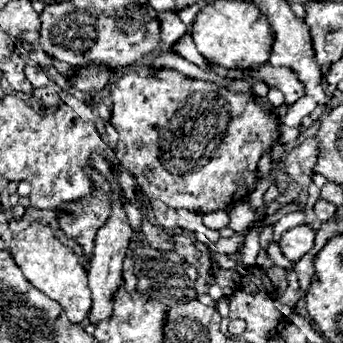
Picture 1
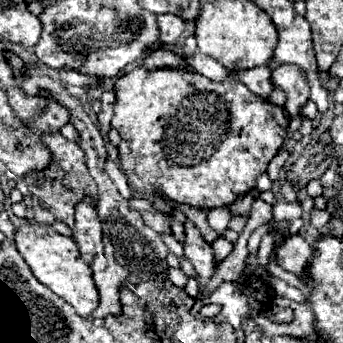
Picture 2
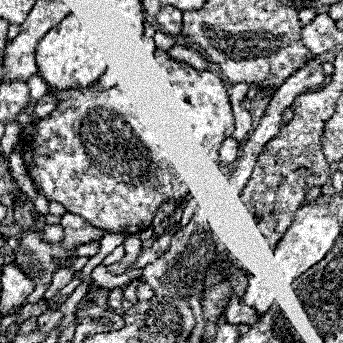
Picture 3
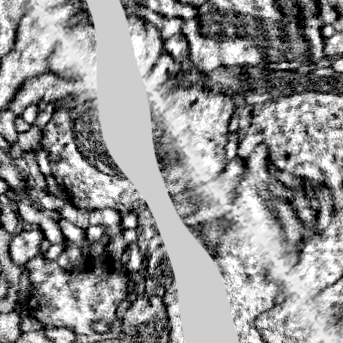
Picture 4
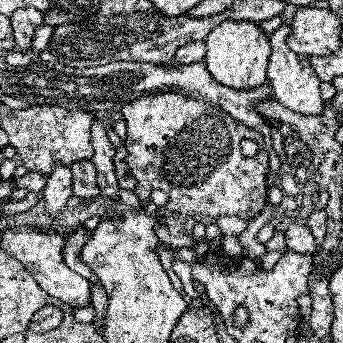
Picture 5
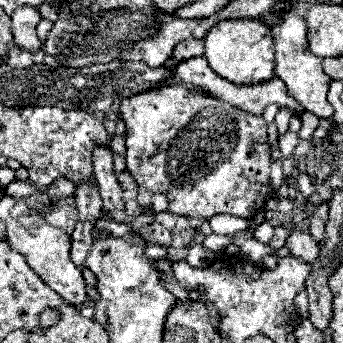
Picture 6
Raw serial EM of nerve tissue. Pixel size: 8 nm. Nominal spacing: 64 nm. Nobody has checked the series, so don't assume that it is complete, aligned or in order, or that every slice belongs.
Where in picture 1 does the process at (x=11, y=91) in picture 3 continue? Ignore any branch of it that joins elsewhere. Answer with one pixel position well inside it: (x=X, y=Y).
(x=277, y=78)

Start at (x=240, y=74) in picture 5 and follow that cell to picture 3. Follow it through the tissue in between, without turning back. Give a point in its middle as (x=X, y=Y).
(x=75, y=52)

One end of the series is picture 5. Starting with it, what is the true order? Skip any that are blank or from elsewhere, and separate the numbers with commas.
5, 6, 4, 1, 2, 3

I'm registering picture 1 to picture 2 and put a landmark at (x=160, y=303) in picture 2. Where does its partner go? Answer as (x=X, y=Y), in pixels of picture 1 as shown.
(x=185, y=324)

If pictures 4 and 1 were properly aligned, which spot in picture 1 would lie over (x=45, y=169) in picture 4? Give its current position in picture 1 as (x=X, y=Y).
(x=264, y=155)

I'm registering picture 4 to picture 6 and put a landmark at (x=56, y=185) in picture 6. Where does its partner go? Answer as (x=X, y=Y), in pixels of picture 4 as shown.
(x=315, y=177)

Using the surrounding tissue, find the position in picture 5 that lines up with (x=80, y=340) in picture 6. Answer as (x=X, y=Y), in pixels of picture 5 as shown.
(x=77, y=341)

